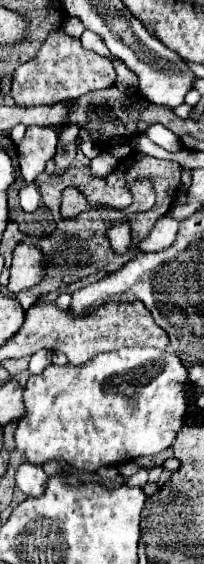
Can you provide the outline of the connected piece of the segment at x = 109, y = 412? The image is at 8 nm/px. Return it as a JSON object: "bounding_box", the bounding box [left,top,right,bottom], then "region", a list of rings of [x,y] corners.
{"bounding_box":[16,348,188,472],"region":[[[120,348],[96,354],[82,366],[50,364],[42,374],[30,376],[26,384],[26,416],[18,422],[16,450],[32,464],[64,460],[84,472],[96,472],[100,466],[120,466],[140,456],[154,456],[170,448],[184,426],[188,386],[188,370],[180,358],[172,352],[160,352],[158,348]]]}

